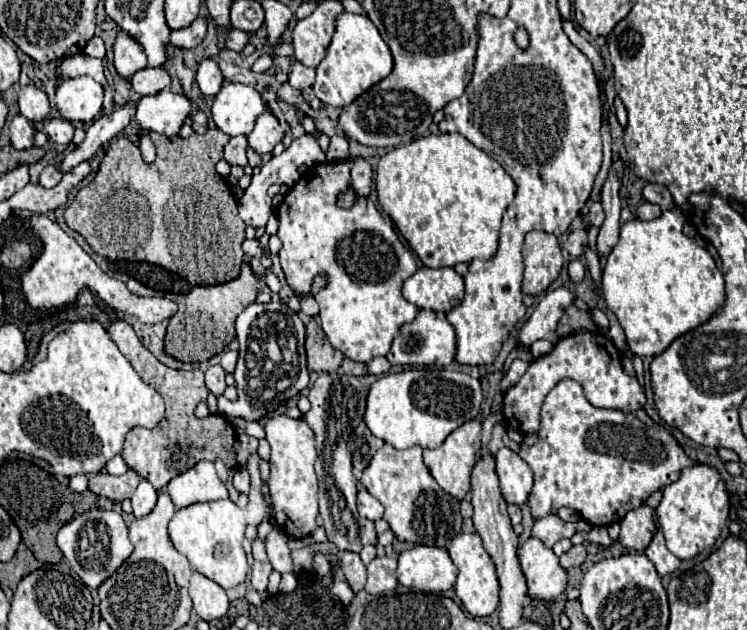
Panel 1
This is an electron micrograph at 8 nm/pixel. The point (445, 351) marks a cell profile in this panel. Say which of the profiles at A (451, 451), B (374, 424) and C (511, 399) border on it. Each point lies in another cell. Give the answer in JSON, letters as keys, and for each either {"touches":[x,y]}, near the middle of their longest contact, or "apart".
{"A":"apart","B":{"touches":[437,366]},"C":"apart"}

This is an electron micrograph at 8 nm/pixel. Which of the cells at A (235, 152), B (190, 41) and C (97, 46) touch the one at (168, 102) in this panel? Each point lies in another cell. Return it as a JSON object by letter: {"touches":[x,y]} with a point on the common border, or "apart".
{"A":"apart","B":"apart","C":"apart"}

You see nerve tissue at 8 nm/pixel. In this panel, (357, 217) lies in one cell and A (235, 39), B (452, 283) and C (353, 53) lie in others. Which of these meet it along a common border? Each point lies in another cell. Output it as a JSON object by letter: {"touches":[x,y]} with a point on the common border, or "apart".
{"A":"apart","B":{"touches":[402,293]},"C":"apart"}

